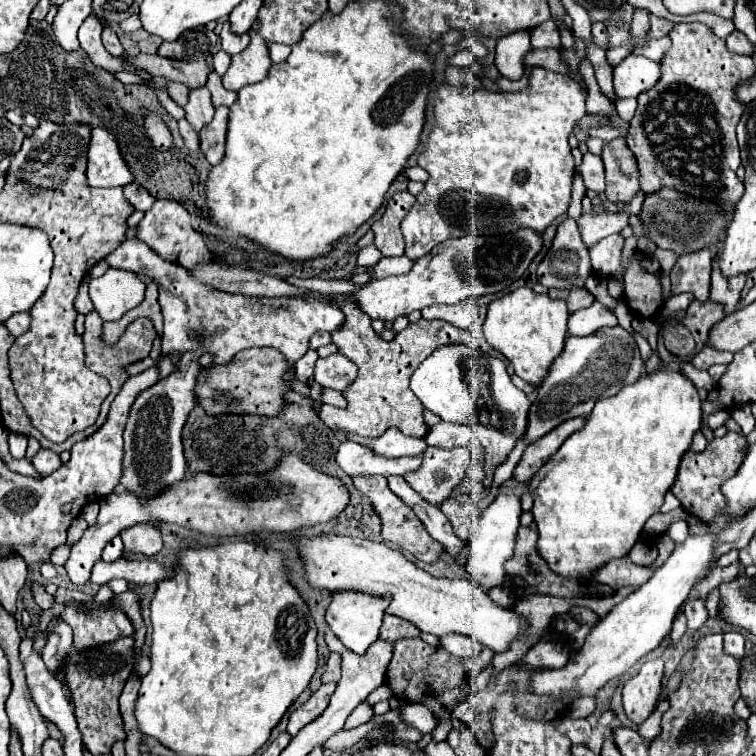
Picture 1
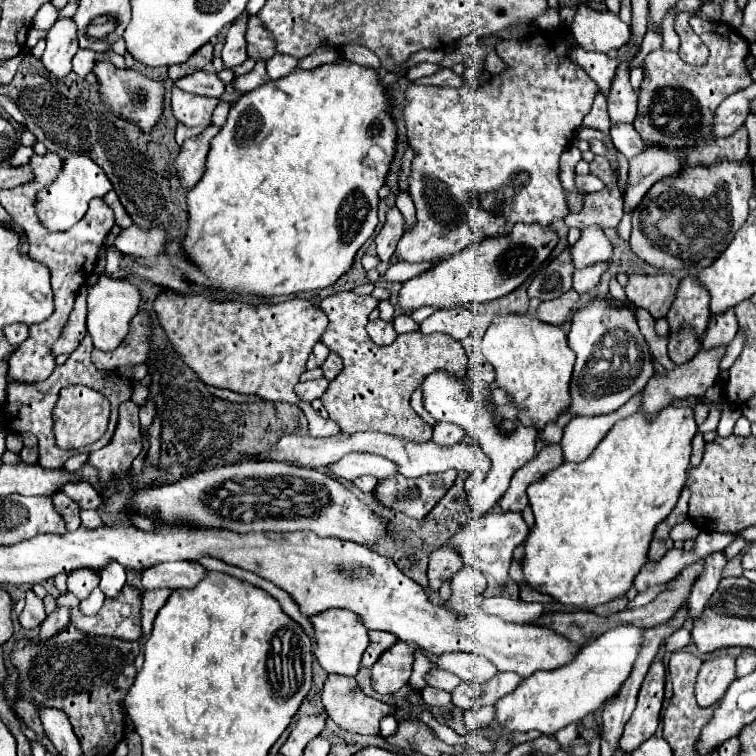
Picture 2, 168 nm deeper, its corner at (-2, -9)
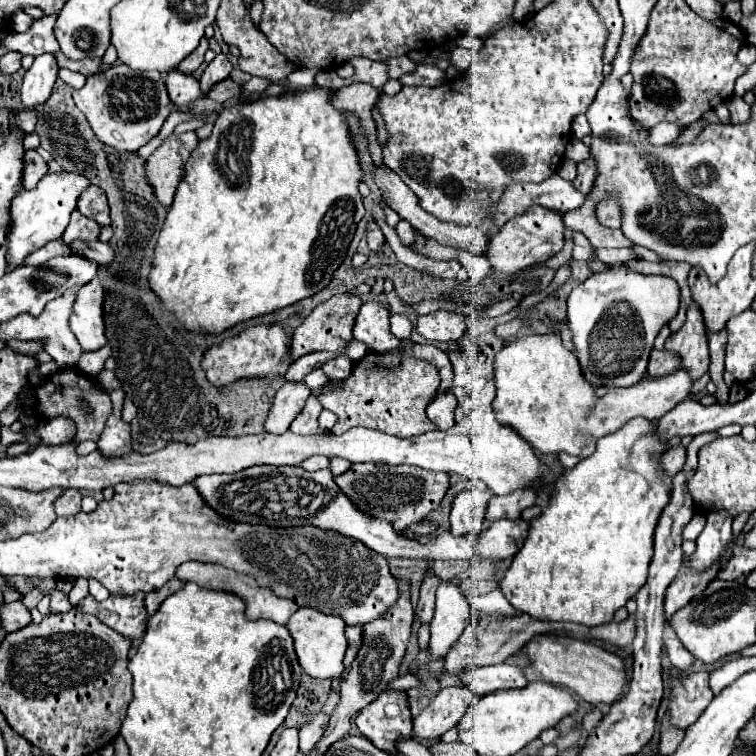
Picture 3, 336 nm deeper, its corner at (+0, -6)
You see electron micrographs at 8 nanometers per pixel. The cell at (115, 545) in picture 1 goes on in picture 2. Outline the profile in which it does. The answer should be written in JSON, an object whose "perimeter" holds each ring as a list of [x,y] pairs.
{"perimeter":[[[112,560],[108,566],[104,566],[104,570],[100,572],[102,580],[100,580],[100,590],[108,596],[114,598],[120,594],[120,590],[126,584],[126,570],[122,568],[122,564],[118,564],[116,560]]]}

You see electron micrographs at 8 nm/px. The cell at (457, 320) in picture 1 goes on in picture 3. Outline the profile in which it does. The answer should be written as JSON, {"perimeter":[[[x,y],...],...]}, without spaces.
{"perimeter":[[[432,311],[418,317],[416,333],[430,341],[458,341],[464,333],[464,315],[456,311]]]}

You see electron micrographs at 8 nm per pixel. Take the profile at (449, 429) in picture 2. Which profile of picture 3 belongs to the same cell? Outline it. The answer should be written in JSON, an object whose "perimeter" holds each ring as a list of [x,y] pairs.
{"perimeter":[[[450,389],[446,393],[440,393],[426,409],[430,421],[434,421],[438,425],[440,431],[450,429],[450,425],[454,425],[454,409],[456,409],[456,397],[450,393]]]}

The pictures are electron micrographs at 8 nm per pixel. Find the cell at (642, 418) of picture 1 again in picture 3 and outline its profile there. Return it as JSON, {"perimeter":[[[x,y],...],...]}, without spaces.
{"perimeter":[[[634,419],[628,421],[622,429],[618,429],[612,435],[606,435],[602,439],[598,439],[598,447],[594,451],[594,455],[590,455],[588,459],[582,459],[574,469],[566,469],[554,483],[554,491],[552,497],[548,501],[548,505],[542,509],[542,515],[532,519],[532,529],[528,533],[528,539],[524,541],[522,549],[514,555],[512,565],[508,567],[508,571],[504,573],[504,577],[500,579],[500,589],[504,593],[504,597],[510,601],[510,605],[522,613],[528,613],[530,617],[538,619],[538,621],[572,621],[572,623],[580,623],[580,625],[588,625],[588,627],[596,627],[596,625],[604,625],[608,621],[612,621],[614,613],[626,605],[628,599],[632,599],[638,589],[646,583],[648,577],[648,563],[652,559],[652,545],[654,545],[654,529],[658,523],[658,517],[662,513],[662,509],[668,505],[670,499],[670,487],[668,483],[664,483],[664,475],[658,469],[658,459],[662,457],[662,453],[666,451],[666,441],[660,441],[654,437],[654,423],[646,423],[644,419]]]}

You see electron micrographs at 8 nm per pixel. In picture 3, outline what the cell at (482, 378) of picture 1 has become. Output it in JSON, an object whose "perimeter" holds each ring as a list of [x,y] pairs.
{"perimeter":[[[462,491],[456,495],[452,513],[450,513],[450,533],[454,537],[464,535],[480,535],[484,529],[484,515],[488,499],[492,497],[490,491]]]}

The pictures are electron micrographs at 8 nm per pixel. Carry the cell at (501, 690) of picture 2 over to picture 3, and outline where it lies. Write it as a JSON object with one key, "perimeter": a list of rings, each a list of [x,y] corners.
{"perimeter":[[[446,687],[442,689],[428,707],[424,707],[414,719],[416,739],[434,741],[442,737],[448,729],[456,727],[466,705],[476,701],[476,697],[466,687]]]}

